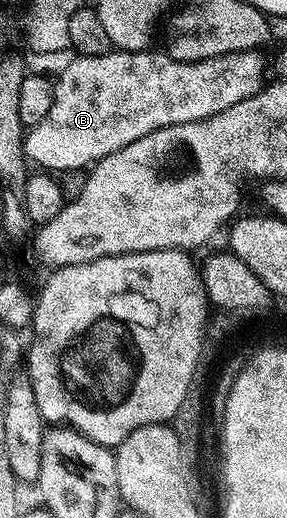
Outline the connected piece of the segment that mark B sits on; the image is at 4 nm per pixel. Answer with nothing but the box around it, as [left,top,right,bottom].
[23,51,263,171]

